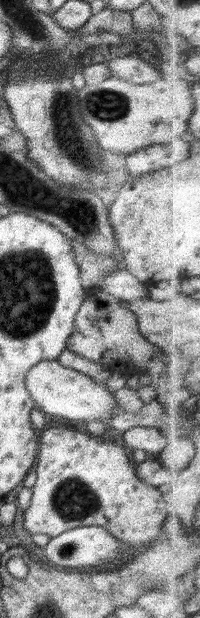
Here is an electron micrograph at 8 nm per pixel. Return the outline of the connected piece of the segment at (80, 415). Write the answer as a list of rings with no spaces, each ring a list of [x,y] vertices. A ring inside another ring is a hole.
[[[43,360],[26,375],[26,388],[37,408],[46,416],[62,417],[72,423],[110,421],[118,406],[105,383],[96,382],[78,371],[61,366],[57,360]]]

